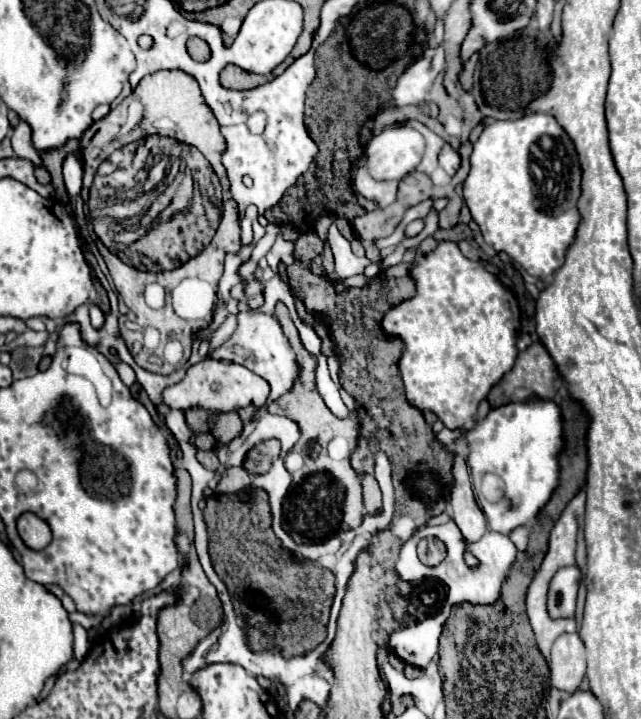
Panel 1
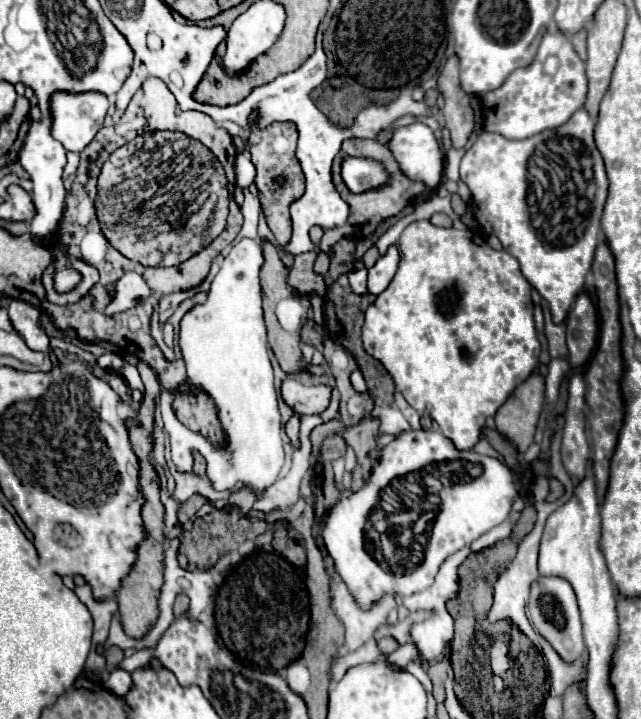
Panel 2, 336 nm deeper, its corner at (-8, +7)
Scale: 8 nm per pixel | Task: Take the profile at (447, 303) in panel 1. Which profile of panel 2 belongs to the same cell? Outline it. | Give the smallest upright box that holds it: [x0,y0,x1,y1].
[363,220,539,450]

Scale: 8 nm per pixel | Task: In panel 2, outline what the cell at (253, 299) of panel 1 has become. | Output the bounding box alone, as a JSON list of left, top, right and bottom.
[159,238,283,490]

